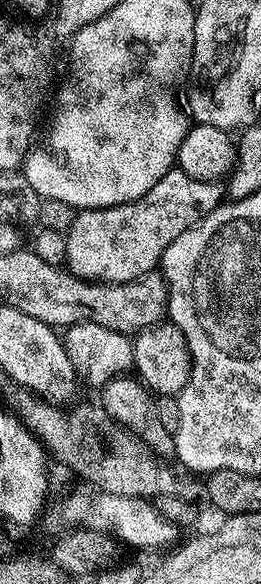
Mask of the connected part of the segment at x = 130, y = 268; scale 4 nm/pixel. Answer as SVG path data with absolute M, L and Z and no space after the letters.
M172 168L167 171L165 177L145 196L141 196L136 202L126 202L120 206L106 206L100 210L79 210L76 213L73 224L66 232L67 260L66 269L78 278L84 278L89 282L128 282L134 278L140 278L143 274L150 274L162 263L165 248L181 236L193 224L197 224L204 214L214 210L220 205L220 187L213 182L193 180L185 171Z

